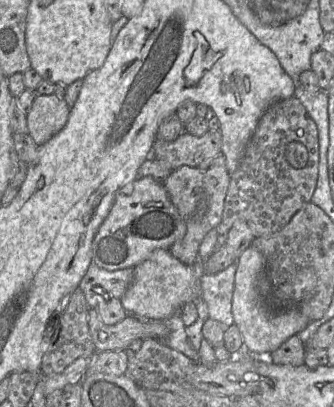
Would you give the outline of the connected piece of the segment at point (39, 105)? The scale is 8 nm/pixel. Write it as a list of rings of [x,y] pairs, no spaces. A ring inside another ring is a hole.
[[[37,95],[27,115],[28,134],[39,147],[49,141],[66,125],[70,108],[56,95]]]

